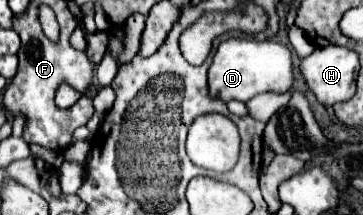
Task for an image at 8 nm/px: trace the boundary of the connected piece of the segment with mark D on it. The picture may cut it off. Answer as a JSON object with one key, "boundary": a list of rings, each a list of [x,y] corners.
{"boundary":[[[228,38],[220,42],[212,66],[208,70],[210,96],[228,104],[230,100],[248,102],[260,92],[288,92],[292,88],[292,60],[290,50],[274,40],[248,40],[248,38]]]}

